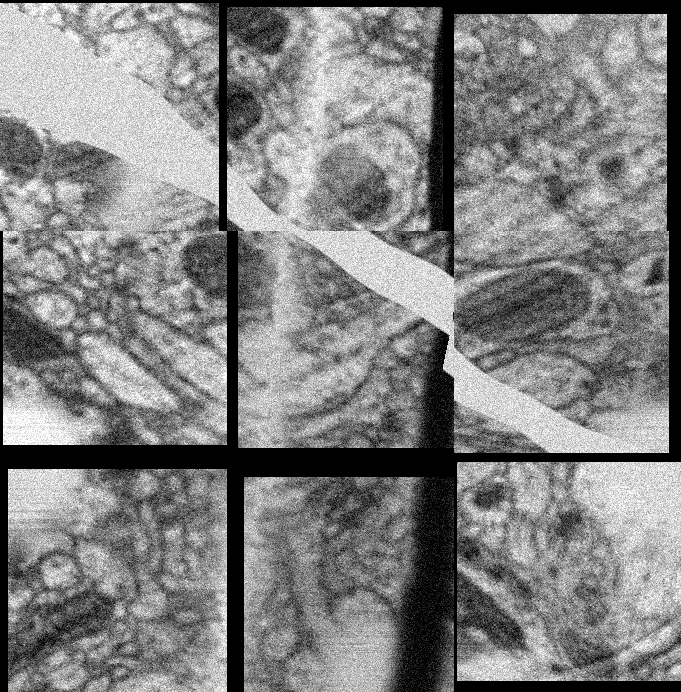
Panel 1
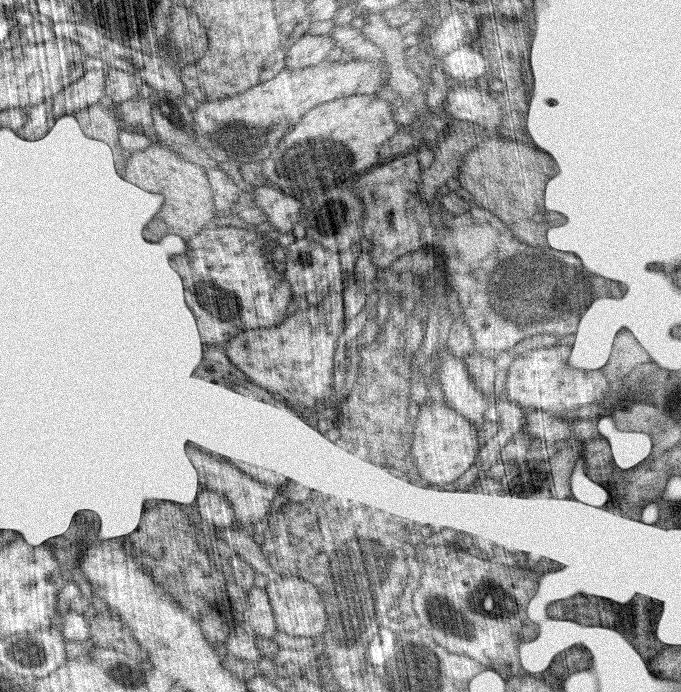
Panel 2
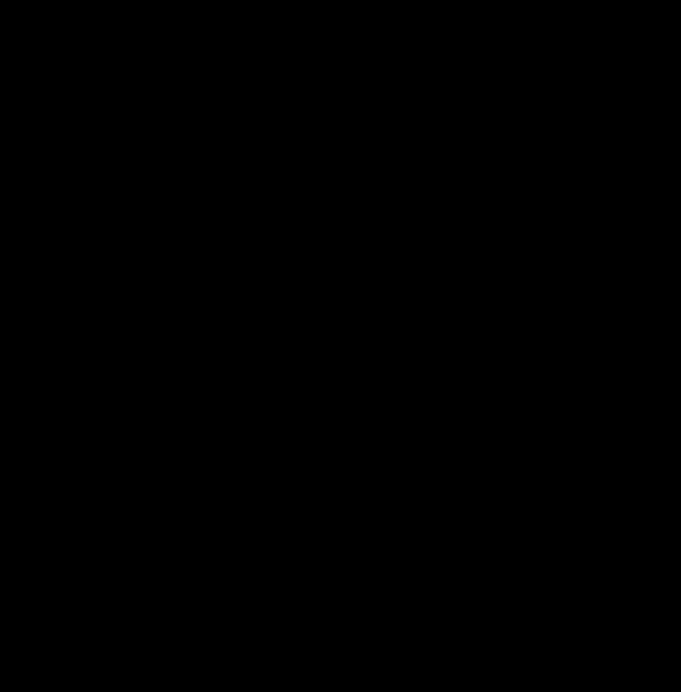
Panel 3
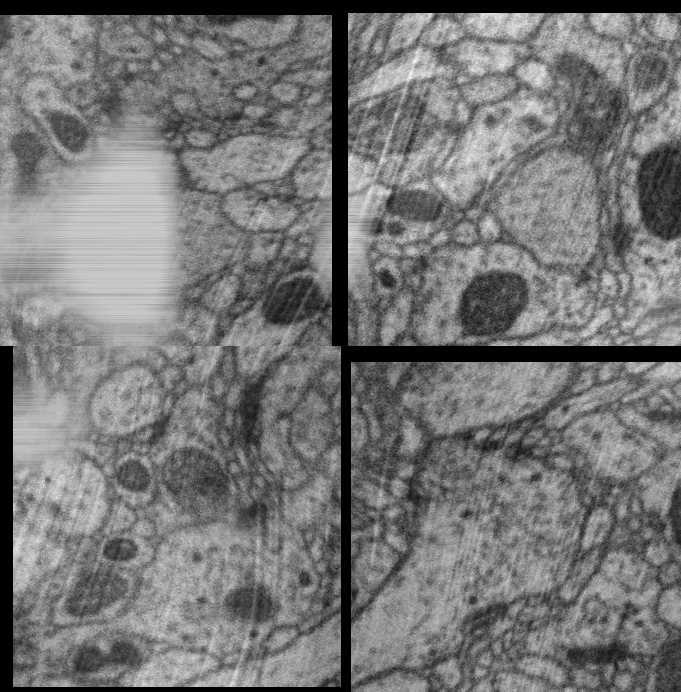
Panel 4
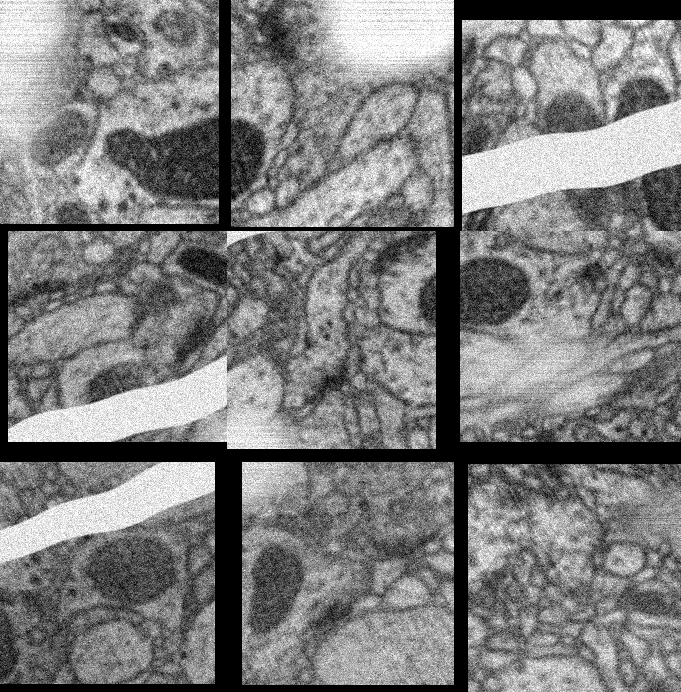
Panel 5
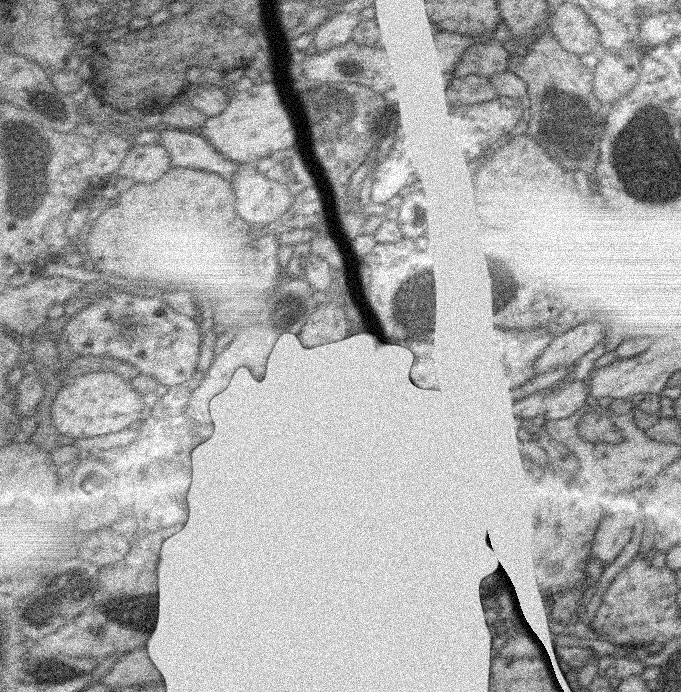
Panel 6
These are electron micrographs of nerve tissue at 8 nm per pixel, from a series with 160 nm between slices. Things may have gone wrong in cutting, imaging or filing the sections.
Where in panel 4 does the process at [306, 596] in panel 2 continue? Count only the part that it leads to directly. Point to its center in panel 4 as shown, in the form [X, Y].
[379, 559]

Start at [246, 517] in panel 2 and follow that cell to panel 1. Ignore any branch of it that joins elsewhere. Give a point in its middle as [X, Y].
[107, 362]

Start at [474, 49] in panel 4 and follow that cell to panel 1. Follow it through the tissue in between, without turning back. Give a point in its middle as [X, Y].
[185, 31]

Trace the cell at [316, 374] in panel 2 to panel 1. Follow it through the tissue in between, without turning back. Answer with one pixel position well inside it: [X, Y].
[297, 377]

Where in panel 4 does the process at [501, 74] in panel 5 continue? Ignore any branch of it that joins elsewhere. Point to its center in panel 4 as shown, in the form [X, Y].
[481, 91]

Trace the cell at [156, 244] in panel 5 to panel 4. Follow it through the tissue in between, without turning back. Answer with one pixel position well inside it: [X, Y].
[406, 31]

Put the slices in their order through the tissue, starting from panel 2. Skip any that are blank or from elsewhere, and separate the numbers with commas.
2, 1, 5, 6, 4

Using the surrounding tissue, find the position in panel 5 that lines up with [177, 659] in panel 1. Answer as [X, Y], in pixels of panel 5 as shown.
[544, 633]

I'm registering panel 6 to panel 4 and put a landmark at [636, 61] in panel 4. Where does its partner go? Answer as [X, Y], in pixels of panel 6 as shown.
[593, 69]

